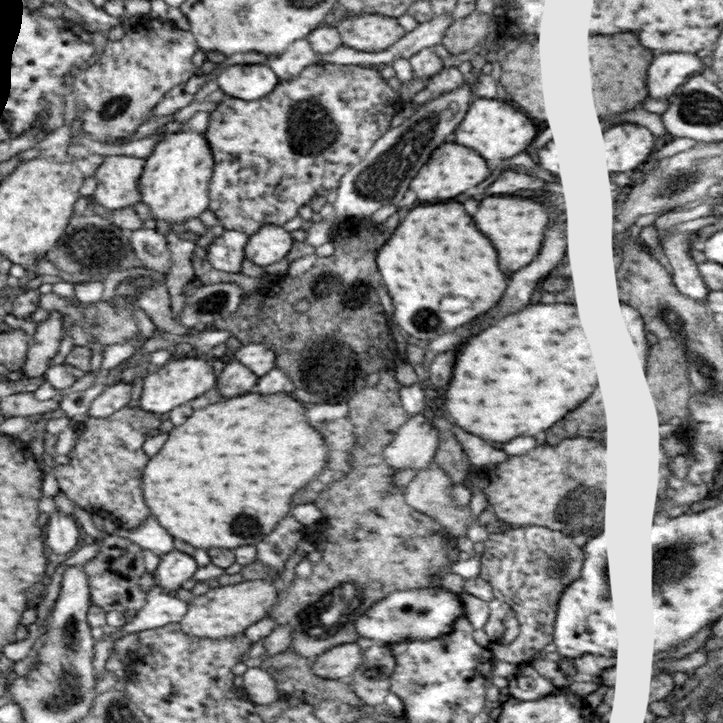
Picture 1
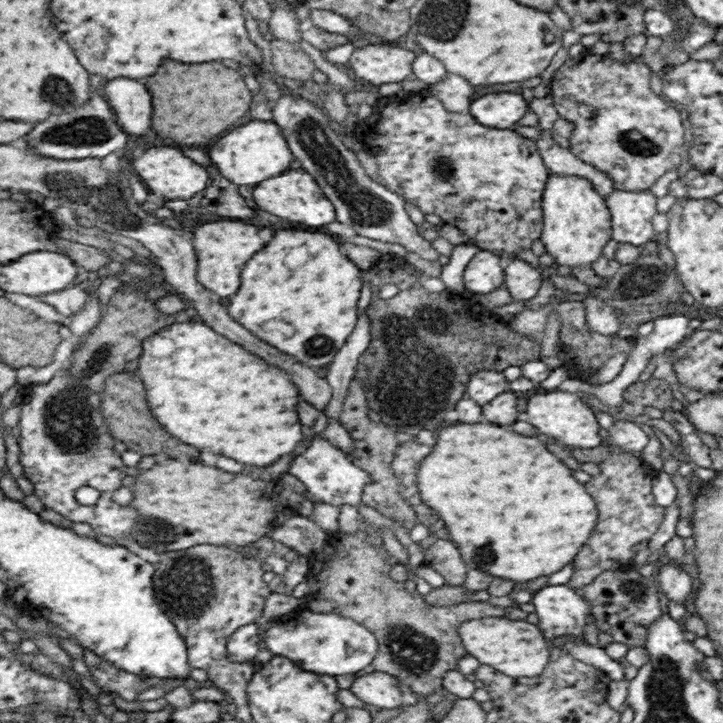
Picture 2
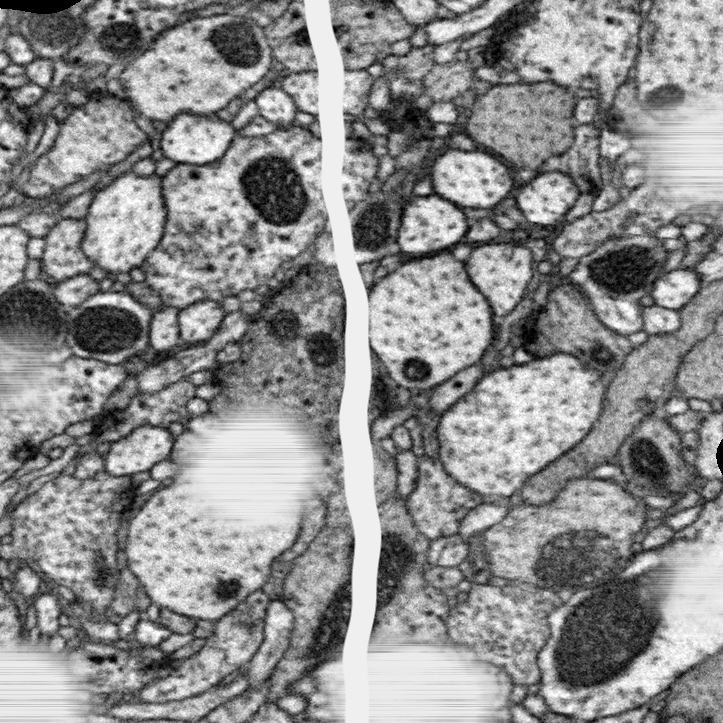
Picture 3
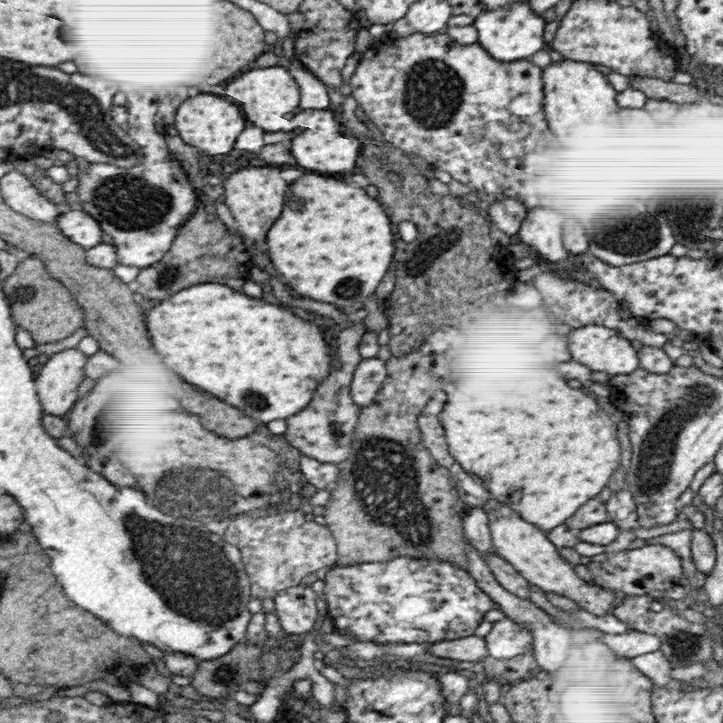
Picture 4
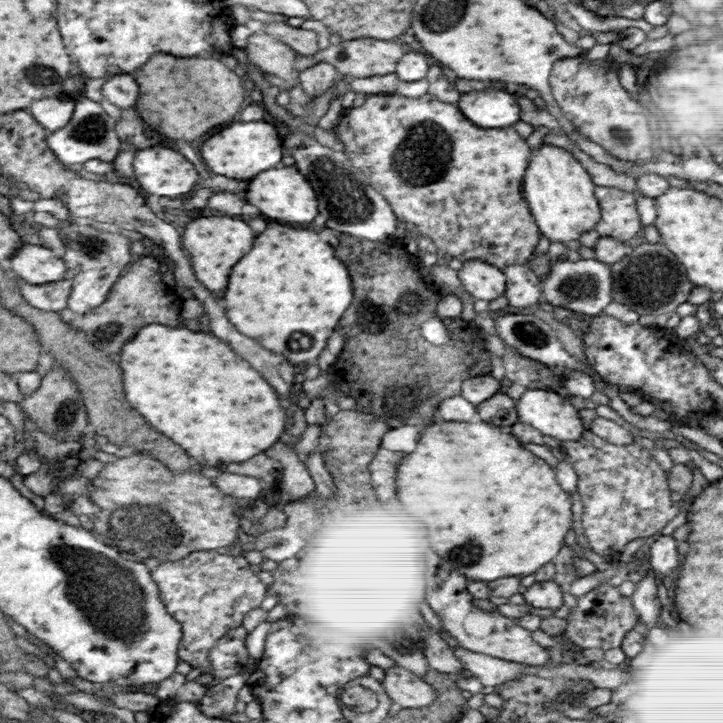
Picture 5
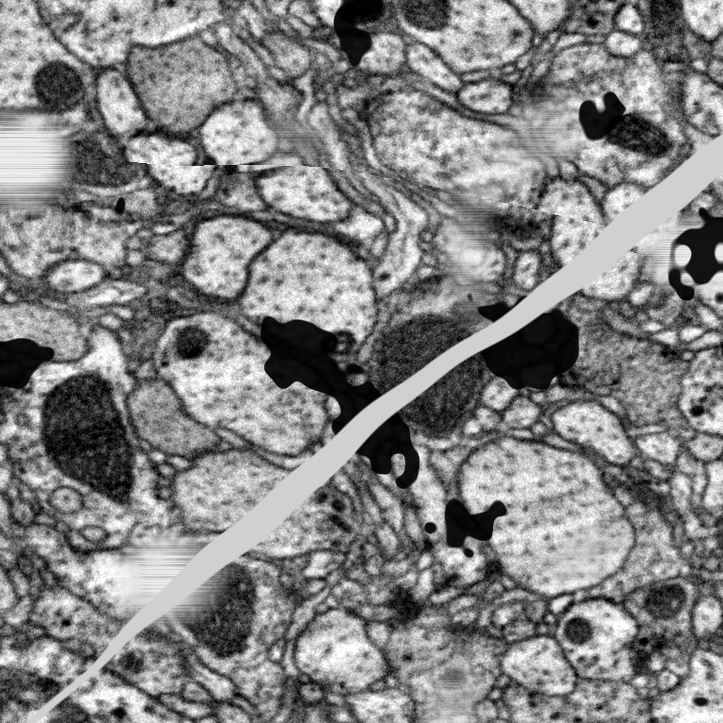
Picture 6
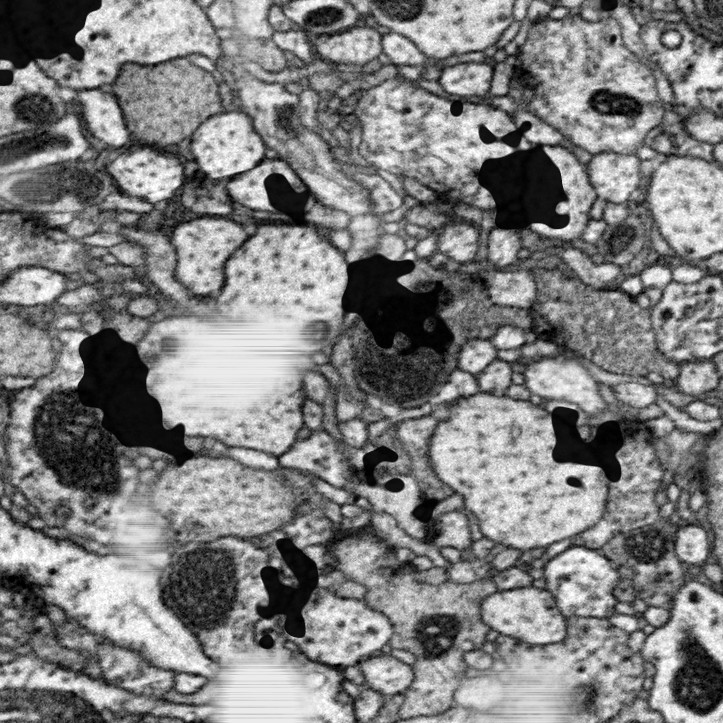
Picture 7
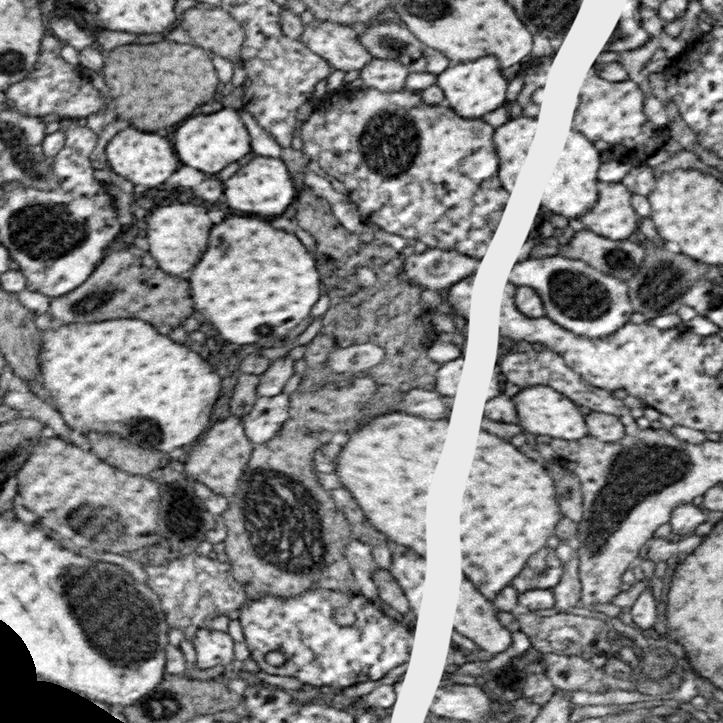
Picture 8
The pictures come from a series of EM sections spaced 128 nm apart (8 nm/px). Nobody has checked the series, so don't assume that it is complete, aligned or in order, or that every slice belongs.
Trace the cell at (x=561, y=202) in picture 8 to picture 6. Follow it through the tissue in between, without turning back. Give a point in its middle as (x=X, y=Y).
(x=587, y=229)

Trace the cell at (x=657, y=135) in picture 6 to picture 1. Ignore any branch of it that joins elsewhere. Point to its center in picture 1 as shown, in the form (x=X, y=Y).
(x=133, y=75)

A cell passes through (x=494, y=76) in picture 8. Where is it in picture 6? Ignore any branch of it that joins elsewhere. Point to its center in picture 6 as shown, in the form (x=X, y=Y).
(x=491, y=97)

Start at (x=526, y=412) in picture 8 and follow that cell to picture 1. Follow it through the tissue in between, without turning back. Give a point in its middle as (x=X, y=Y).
(x=180, y=380)

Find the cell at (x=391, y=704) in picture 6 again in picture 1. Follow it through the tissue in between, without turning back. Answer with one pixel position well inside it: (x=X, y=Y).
(x=340, y=661)

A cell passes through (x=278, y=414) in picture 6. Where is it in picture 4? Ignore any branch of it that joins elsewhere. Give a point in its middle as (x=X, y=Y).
(x=262, y=359)

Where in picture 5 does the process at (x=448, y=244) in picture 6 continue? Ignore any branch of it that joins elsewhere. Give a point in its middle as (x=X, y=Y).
(x=478, y=278)

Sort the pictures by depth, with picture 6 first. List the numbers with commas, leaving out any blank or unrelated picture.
6, 7, 2, 1, 5, 3, 4, 8

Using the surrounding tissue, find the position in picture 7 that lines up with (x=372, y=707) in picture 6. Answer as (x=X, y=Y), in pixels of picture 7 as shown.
(x=368, y=671)

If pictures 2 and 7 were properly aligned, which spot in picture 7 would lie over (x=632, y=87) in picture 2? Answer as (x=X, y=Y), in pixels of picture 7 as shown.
(x=594, y=46)

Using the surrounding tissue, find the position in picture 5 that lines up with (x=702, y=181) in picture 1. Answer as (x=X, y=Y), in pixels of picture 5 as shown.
(x=80, y=202)

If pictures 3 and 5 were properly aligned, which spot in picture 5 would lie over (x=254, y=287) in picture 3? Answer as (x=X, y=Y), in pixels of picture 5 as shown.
(x=434, y=251)

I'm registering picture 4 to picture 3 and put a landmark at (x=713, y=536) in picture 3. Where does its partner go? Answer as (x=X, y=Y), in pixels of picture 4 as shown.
(x=68, y=479)

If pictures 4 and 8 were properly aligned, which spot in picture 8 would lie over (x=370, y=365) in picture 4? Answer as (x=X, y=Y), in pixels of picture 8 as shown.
(x=275, y=404)

